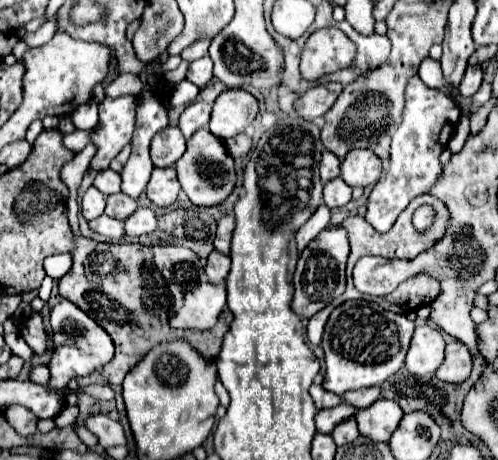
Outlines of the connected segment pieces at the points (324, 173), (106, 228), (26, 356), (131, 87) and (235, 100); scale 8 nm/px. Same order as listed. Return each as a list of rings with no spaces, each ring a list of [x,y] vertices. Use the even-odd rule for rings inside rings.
[[[326,150],[320,160],[320,178],[322,178],[322,182],[328,182],[338,176],[340,176],[340,160],[338,160],[338,156],[334,156],[332,152]]]
[[[106,214],[98,216],[96,220],[90,220],[88,224],[90,224],[90,228],[92,228],[94,232],[98,232],[98,234],[102,234],[102,236],[106,236],[106,238],[112,238],[112,240],[120,240],[120,238],[124,236],[124,226],[122,226],[122,222],[116,220],[116,218],[110,218],[110,216],[106,216]]]
[[[5,333],[4,339],[12,353],[24,361],[29,361],[34,356],[34,352],[18,333]]]
[[[122,74],[120,78],[116,78],[108,88],[106,88],[106,96],[122,96],[122,94],[132,94],[138,96],[138,84],[140,78],[134,74]]]
[[[226,90],[214,100],[210,132],[222,140],[238,136],[254,122],[258,100],[246,90]]]

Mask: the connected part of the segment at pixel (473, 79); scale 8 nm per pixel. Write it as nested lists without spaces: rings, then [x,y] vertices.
[[[468,66],[458,90],[460,90],[462,96],[472,96],[472,94],[478,92],[480,84],[482,84],[482,70],[480,70],[480,66]]]

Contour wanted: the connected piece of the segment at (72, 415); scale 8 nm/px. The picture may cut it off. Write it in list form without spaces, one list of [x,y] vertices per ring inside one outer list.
[[[66,406],[66,408],[54,418],[54,422],[56,422],[58,428],[72,426],[76,420],[78,420],[78,406]]]

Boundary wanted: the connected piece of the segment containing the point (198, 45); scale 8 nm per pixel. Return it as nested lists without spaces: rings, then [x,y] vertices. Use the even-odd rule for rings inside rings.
[[[202,38],[202,40],[196,40],[194,44],[190,44],[190,48],[186,48],[182,52],[182,58],[184,60],[198,60],[200,56],[206,56],[208,54],[208,46],[210,46],[210,38]]]

